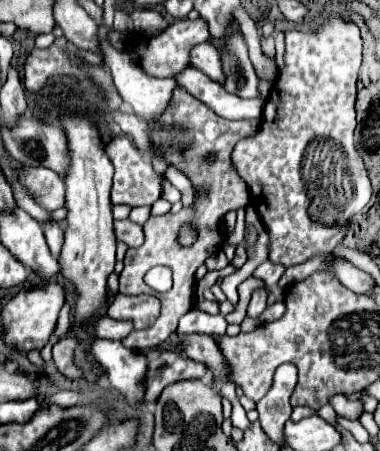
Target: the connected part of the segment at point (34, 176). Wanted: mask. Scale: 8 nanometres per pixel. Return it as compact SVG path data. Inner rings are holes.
M25 167L25 171L21 171L21 183L25 183L29 191L33 191L33 197L37 199L37 203L41 203L41 207L49 211L63 207L65 187L55 171Z

